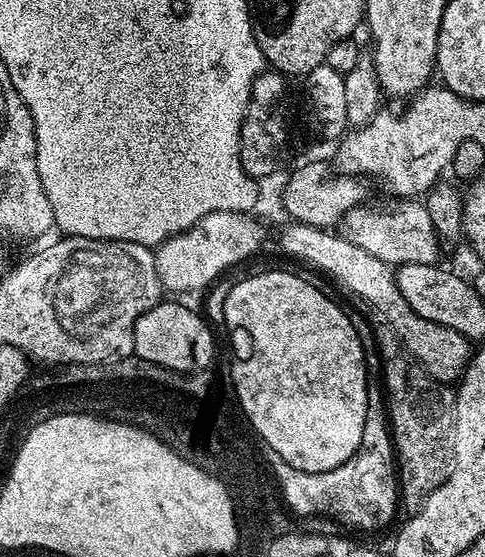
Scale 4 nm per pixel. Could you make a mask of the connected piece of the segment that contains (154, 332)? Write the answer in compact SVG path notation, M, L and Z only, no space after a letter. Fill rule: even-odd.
M161 302L142 318L134 326L134 353L147 363L154 363L157 369L191 373L201 371L204 368L213 367L212 355L216 348L212 345L212 332L208 324L196 312L191 312L184 304L167 304Z

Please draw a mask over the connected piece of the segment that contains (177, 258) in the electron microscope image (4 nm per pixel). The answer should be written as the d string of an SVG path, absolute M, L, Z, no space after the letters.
M215 212L206 214L184 232L155 245L154 255L160 287L168 292L196 292L212 284L227 268L248 260L264 244L264 228L246 212Z

